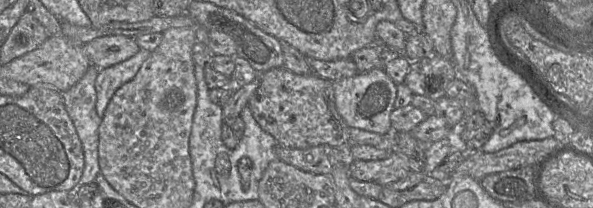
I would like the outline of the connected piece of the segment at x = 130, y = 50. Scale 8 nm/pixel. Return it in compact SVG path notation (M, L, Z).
M109 35L86 43L83 50L92 65L103 69L131 58L140 48L132 37Z

